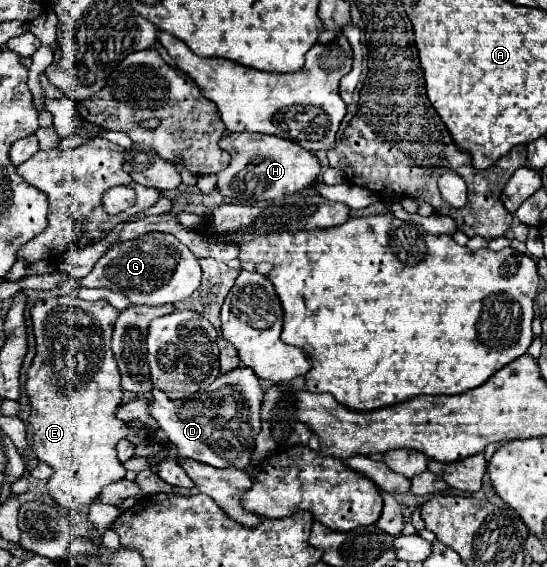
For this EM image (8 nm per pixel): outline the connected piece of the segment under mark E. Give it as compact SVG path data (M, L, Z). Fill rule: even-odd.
M72 294L38 300L30 314L36 336L36 358L26 372L26 394L32 404L28 422L34 432L30 448L36 460L46 462L54 470L46 484L50 498L66 510L80 512L80 508L84 510L102 494L104 486L122 480L126 474L126 468L116 458L116 444L126 438L128 426L114 416L114 410L122 404L122 390L118 364L110 350L112 328L120 312L108 302L86 302Z

